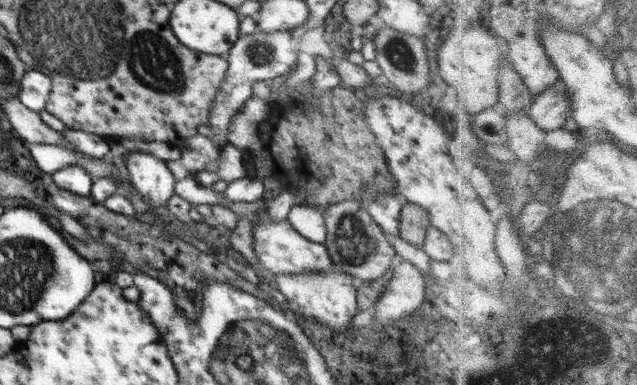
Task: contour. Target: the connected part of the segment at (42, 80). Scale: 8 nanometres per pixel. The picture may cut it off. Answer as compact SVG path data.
M29 69L24 74L18 99L35 112L45 109L52 89L51 79L41 71Z

